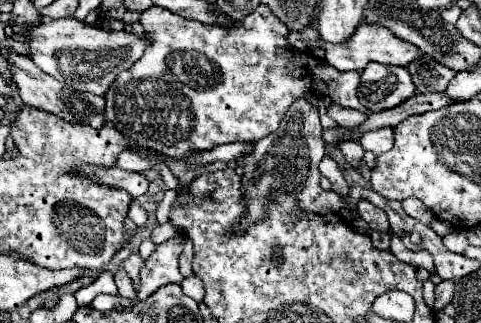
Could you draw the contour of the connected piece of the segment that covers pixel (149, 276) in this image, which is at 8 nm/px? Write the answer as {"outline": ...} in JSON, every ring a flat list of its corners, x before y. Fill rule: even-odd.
{"outline":[[169,238,163,244,157,244,155,252,147,258,145,266,141,268,139,276,139,292,137,298,145,300,149,294,153,294,157,288,165,284,180,284,184,279,177,268,177,258,183,250,183,244,177,244,177,238]]}

